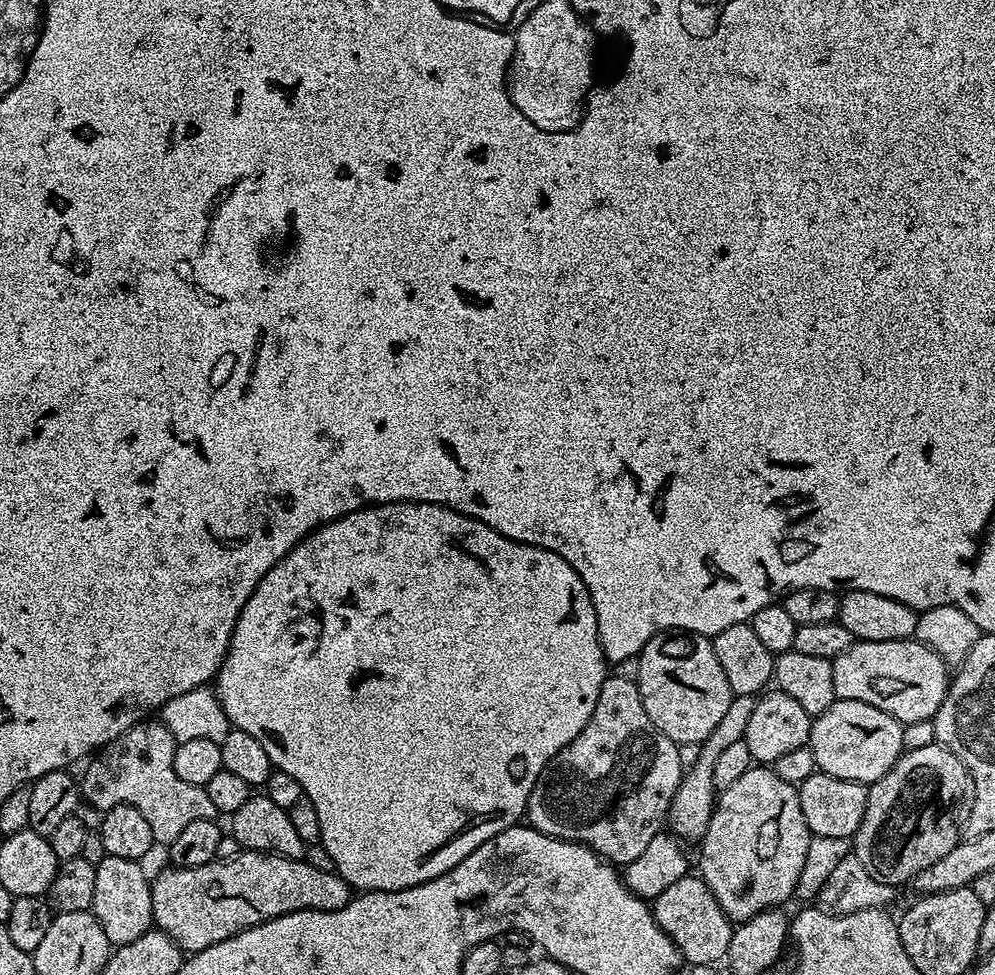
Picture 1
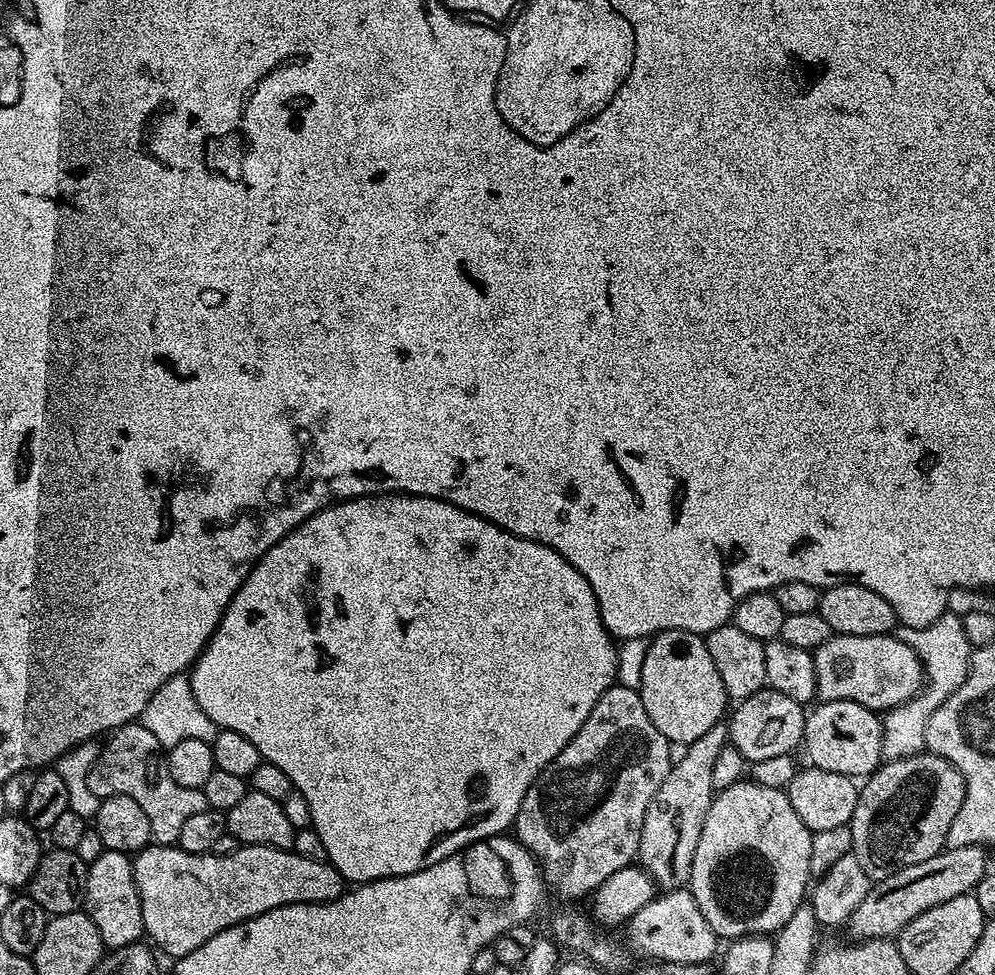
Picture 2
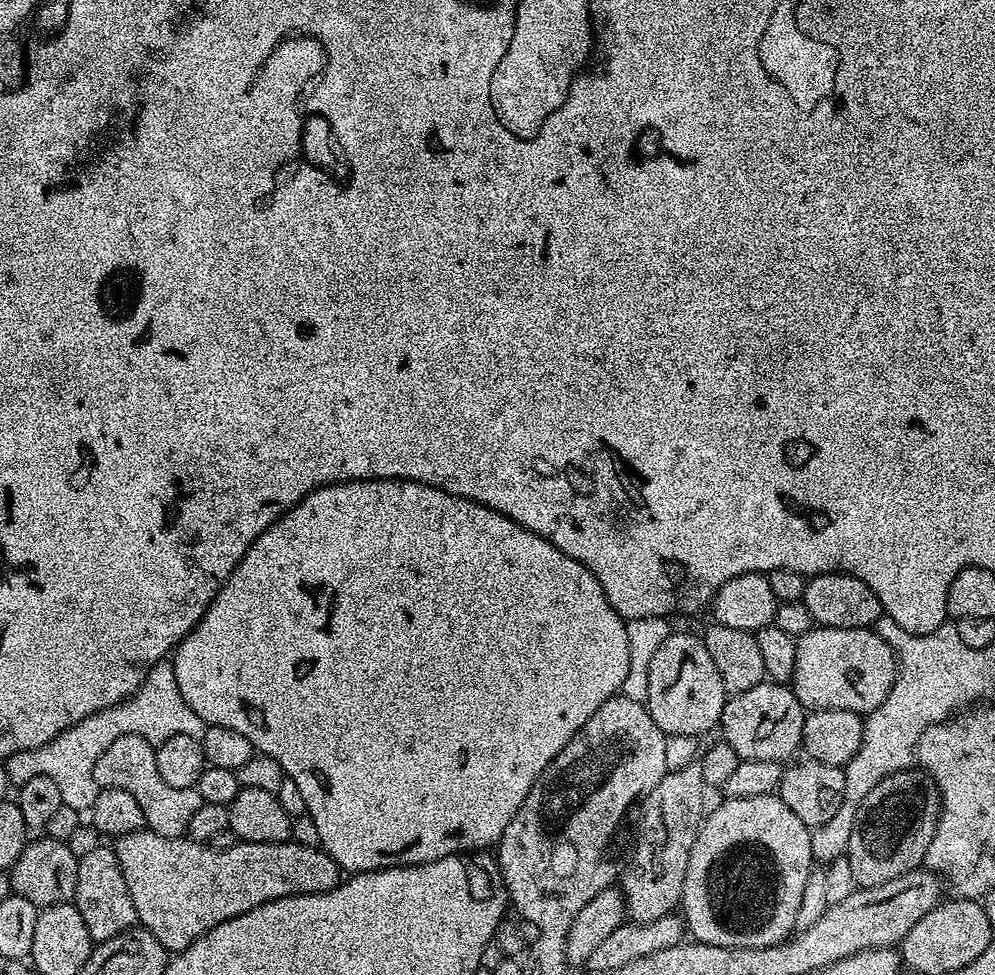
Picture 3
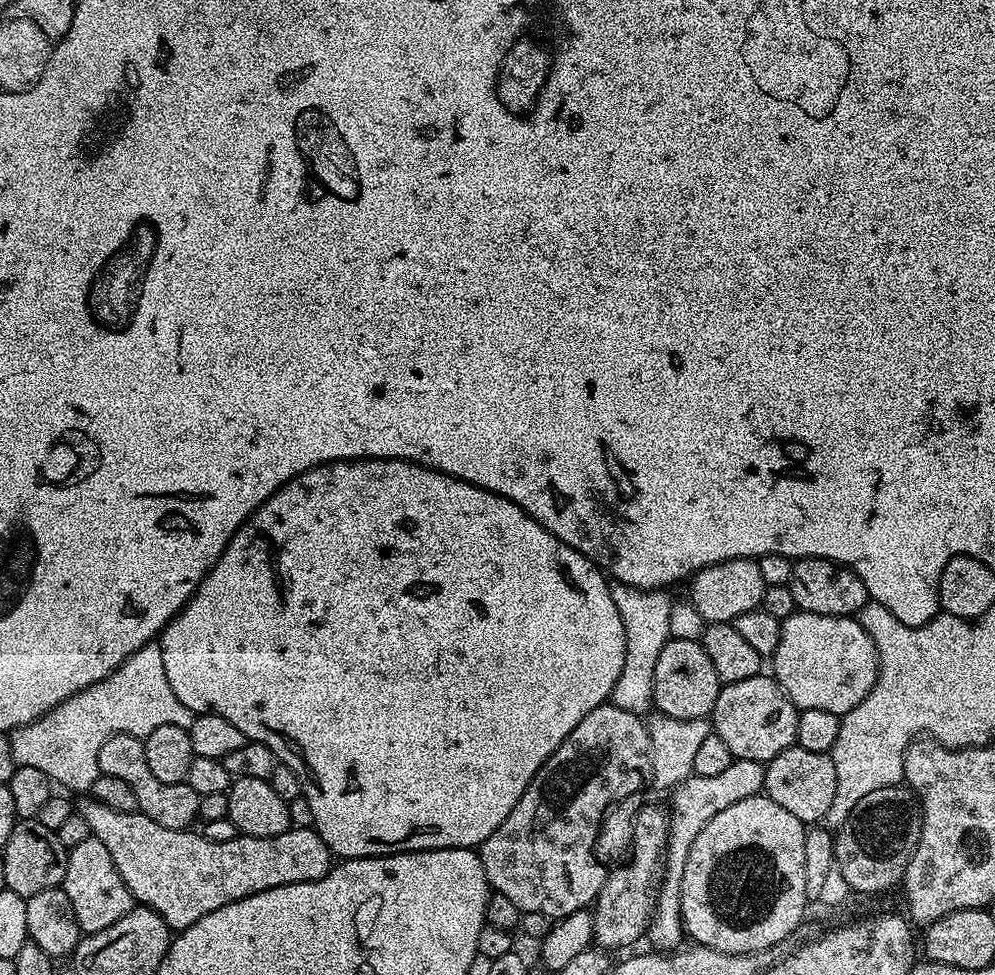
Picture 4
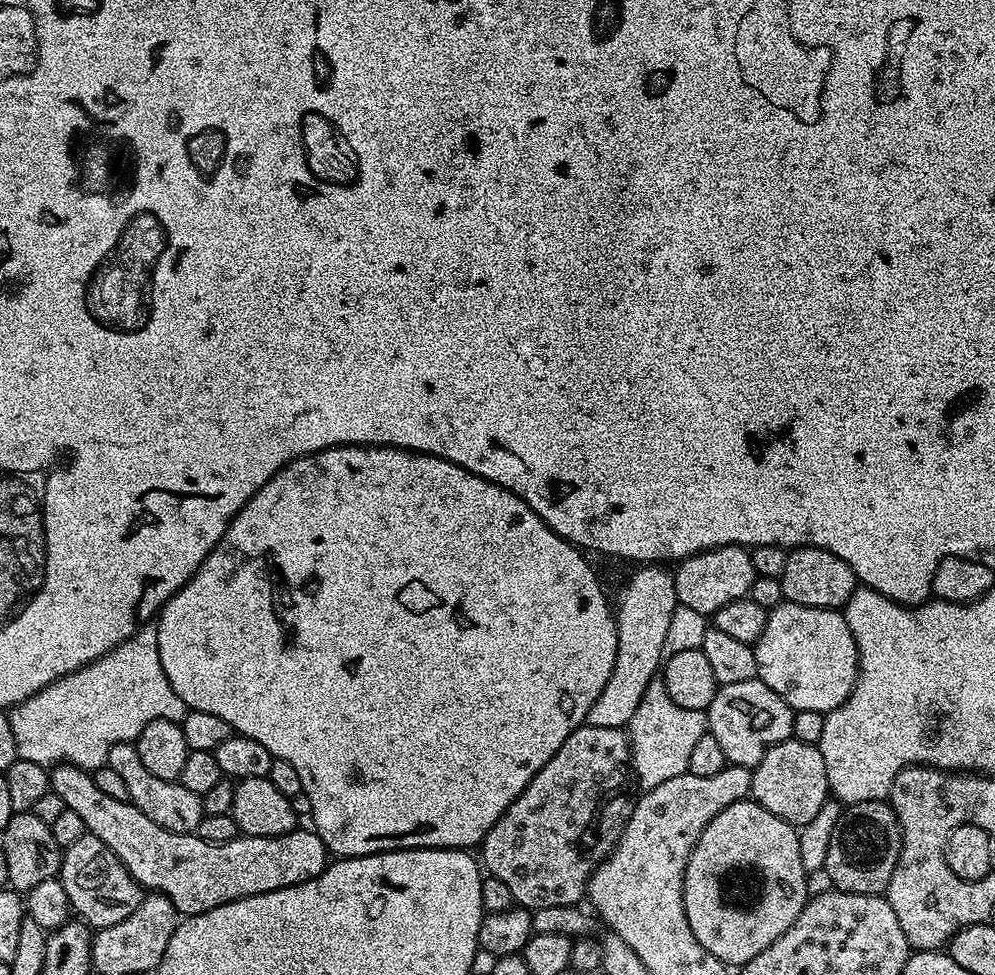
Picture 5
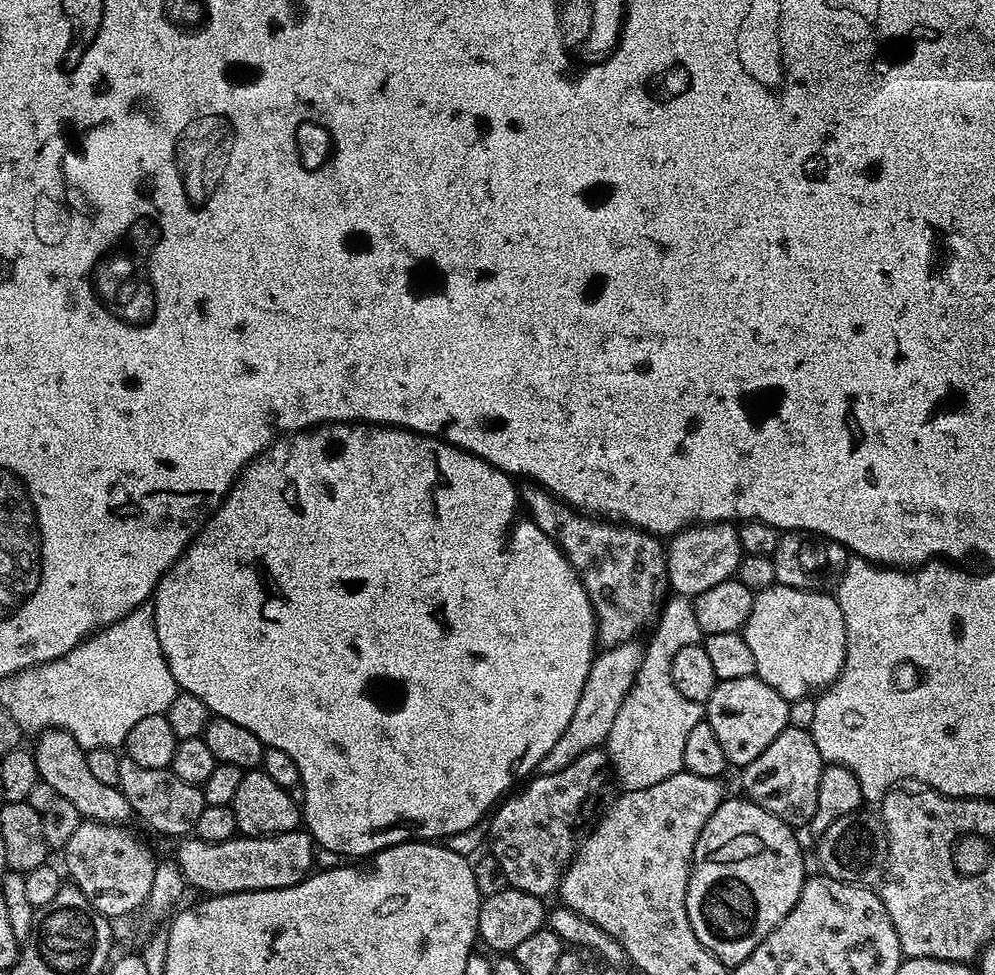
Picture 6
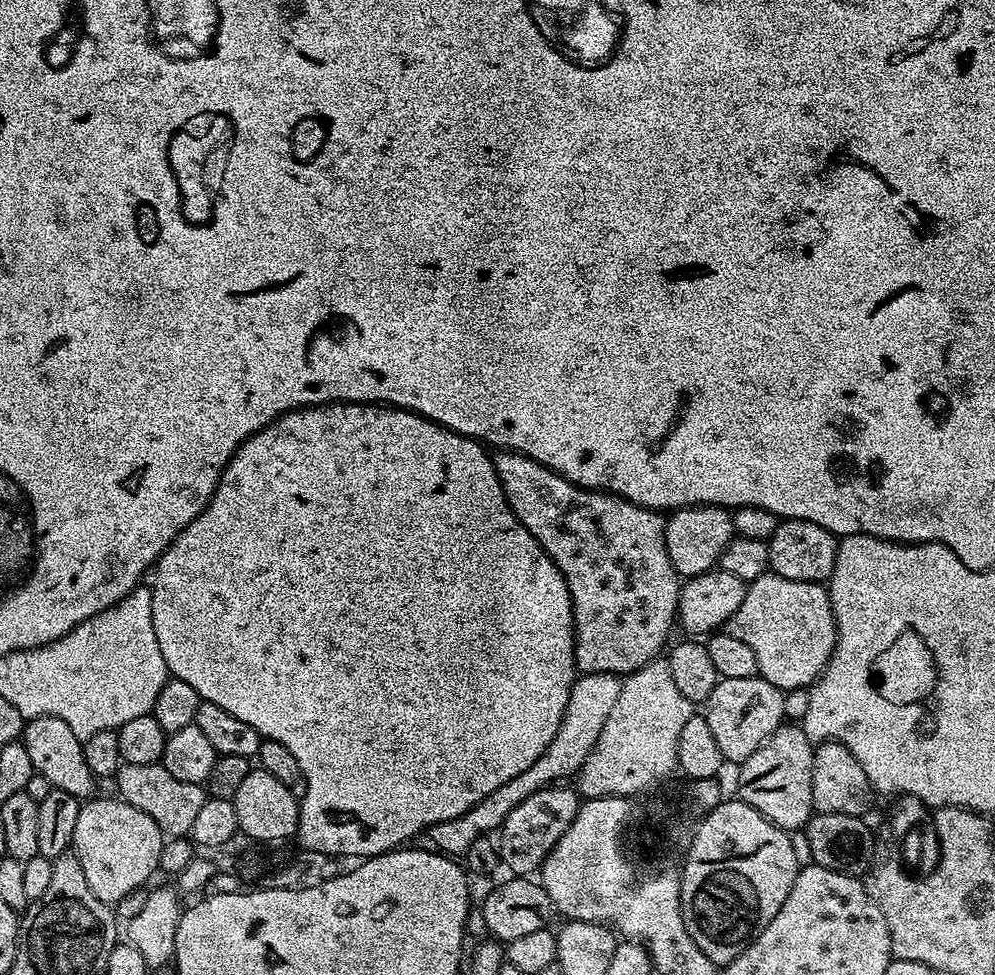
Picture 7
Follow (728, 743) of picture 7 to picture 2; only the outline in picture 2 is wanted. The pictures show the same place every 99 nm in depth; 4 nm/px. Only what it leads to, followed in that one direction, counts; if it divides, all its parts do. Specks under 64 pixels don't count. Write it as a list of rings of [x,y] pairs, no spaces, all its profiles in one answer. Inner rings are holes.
[[[765,686],[761,692],[750,694],[750,698],[739,701],[731,709],[730,719],[727,721],[728,738],[748,762],[775,758],[778,754],[792,754],[797,751],[795,748],[801,747],[804,739],[805,715],[805,705],[794,702],[794,698],[786,698],[786,694]]]

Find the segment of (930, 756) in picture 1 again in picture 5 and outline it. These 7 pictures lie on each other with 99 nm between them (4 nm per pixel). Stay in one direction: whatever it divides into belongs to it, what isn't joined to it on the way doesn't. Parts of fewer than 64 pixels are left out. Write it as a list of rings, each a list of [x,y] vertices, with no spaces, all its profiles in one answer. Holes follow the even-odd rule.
[[[887,799],[850,804],[841,811],[834,834],[830,834],[823,868],[829,872],[833,889],[879,896],[887,893],[903,845],[900,818]]]

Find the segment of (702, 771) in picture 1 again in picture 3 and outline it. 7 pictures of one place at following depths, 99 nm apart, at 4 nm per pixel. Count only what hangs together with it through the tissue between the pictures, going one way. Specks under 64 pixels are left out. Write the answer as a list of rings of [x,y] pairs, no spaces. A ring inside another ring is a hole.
[[[693,762],[665,772],[662,782],[643,797],[639,805],[640,833],[636,836],[636,849],[632,852],[628,869],[622,872],[622,891],[629,921],[649,924],[663,916],[673,915],[680,908],[690,850],[694,850],[696,835],[700,833],[700,825],[706,815],[704,792],[706,785],[702,766]]]

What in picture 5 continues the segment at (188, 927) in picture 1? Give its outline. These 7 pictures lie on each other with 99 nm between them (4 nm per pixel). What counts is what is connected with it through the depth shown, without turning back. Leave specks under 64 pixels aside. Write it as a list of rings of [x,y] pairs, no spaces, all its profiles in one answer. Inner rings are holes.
[[[58,764],[50,772],[50,790],[62,798],[66,808],[74,810],[78,818],[82,818],[85,829],[109,848],[111,852],[126,866],[126,870],[140,884],[140,887],[153,892],[160,892],[170,902],[174,902],[177,913],[181,917],[197,916],[206,910],[214,910],[220,904],[229,904],[247,896],[257,896],[273,892],[279,888],[289,888],[314,879],[322,874],[330,863],[328,847],[315,830],[297,830],[281,836],[246,836],[237,835],[235,840],[221,844],[208,844],[201,836],[171,832],[158,822],[150,822],[142,810],[138,810],[128,800],[109,798],[103,790],[94,786],[92,772],[73,764]]]

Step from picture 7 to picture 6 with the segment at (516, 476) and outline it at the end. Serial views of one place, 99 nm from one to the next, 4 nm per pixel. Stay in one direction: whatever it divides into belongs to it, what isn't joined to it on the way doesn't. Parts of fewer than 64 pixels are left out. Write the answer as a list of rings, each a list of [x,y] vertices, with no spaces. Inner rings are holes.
[[[528,487],[532,488],[523,489],[522,503],[532,521],[563,550],[564,557],[580,575],[582,586],[586,586],[586,594],[596,611],[599,643],[611,646],[636,640],[639,632],[653,623],[662,604],[660,592],[669,591],[665,545],[639,528],[585,516],[543,488]]]

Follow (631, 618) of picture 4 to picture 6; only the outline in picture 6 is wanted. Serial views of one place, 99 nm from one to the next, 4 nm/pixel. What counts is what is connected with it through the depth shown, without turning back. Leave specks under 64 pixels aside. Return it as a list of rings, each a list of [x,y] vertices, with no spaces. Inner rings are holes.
[[[627,640],[625,644],[613,644],[605,647],[597,655],[590,666],[590,674],[586,678],[586,686],[582,690],[582,698],[578,698],[578,707],[574,709],[574,718],[570,718],[570,726],[554,742],[550,754],[542,758],[539,771],[546,774],[554,774],[574,762],[583,752],[591,748],[600,748],[610,734],[610,726],[614,726],[614,718],[618,715],[618,706],[626,698],[634,678],[638,674],[638,668],[642,666],[644,657],[644,644],[636,640]]]

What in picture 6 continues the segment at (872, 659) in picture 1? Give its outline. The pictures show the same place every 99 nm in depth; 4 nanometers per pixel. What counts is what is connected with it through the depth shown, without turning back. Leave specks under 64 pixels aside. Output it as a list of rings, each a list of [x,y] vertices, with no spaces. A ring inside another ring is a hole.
[[[774,583],[755,593],[742,635],[754,653],[756,675],[786,701],[806,700],[838,678],[846,658],[846,622],[835,595]]]

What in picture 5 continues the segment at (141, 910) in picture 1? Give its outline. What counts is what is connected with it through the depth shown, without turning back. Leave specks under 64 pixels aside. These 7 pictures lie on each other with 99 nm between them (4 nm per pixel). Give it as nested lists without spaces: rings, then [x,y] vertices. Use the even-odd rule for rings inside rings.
[[[85,834],[74,846],[63,849],[58,879],[66,890],[71,911],[93,930],[109,928],[122,922],[122,918],[130,918],[146,895],[120,859],[91,834]]]

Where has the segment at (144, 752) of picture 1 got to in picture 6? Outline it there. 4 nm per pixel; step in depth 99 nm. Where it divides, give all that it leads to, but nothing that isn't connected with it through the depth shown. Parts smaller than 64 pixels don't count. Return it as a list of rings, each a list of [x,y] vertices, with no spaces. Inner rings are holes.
[[[127,758],[121,759],[118,766],[118,787],[121,794],[130,802],[133,813],[148,828],[161,832],[164,836],[187,837],[195,833],[198,817],[204,809],[204,793],[197,785],[182,782],[169,769],[150,770],[138,766],[138,762]]]

